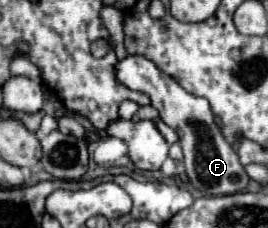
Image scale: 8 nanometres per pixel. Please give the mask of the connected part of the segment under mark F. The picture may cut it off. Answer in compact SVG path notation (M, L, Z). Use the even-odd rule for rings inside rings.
M130 54L124 60L118 60L114 70L116 70L116 80L120 84L124 84L130 90L146 94L152 100L152 106L160 112L160 118L172 130L176 130L184 152L186 176L196 190L200 190L204 196L226 196L246 190L250 178L244 166L240 164L238 154L226 142L220 128L216 126L216 118L212 116L208 100L188 94L184 88L180 88L176 80L172 80L172 76L160 72L160 68L156 68L156 64L152 64L152 60L144 56Z

